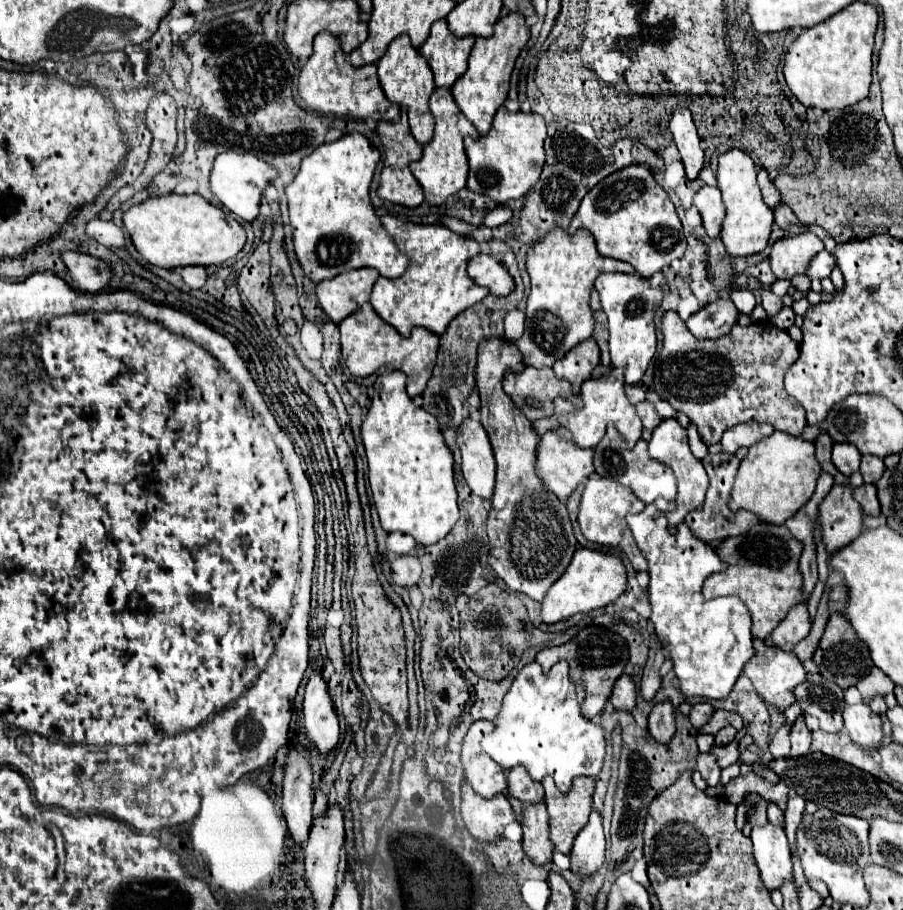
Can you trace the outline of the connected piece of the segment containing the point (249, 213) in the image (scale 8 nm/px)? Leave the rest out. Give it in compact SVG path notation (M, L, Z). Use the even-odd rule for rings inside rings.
M221 153L215 157L211 171L211 191L219 197L219 201L237 217L245 221L253 221L259 215L259 205L265 187L277 177L277 171L267 165L267 161L259 159L251 153Z

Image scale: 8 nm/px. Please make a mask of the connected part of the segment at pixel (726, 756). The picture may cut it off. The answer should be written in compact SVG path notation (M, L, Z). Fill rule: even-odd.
M731 741L725 747L713 747L711 753L717 755L717 761L721 767L729 767L733 763L739 763L741 759L741 751L739 751L739 741Z

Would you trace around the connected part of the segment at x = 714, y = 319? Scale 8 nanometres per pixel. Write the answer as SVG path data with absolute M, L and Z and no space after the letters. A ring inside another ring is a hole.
M719 297L717 301L701 307L695 315L687 319L687 327L695 337L701 339L717 339L731 331L737 323L739 311L731 299Z

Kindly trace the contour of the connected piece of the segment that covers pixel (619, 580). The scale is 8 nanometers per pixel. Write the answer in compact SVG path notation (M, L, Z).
M579 547L567 571L553 583L547 597L543 599L541 617L545 623L557 623L575 613L585 613L591 609L607 607L625 591L625 587L627 587L627 577L625 577L625 565L621 557L597 551L597 549Z

